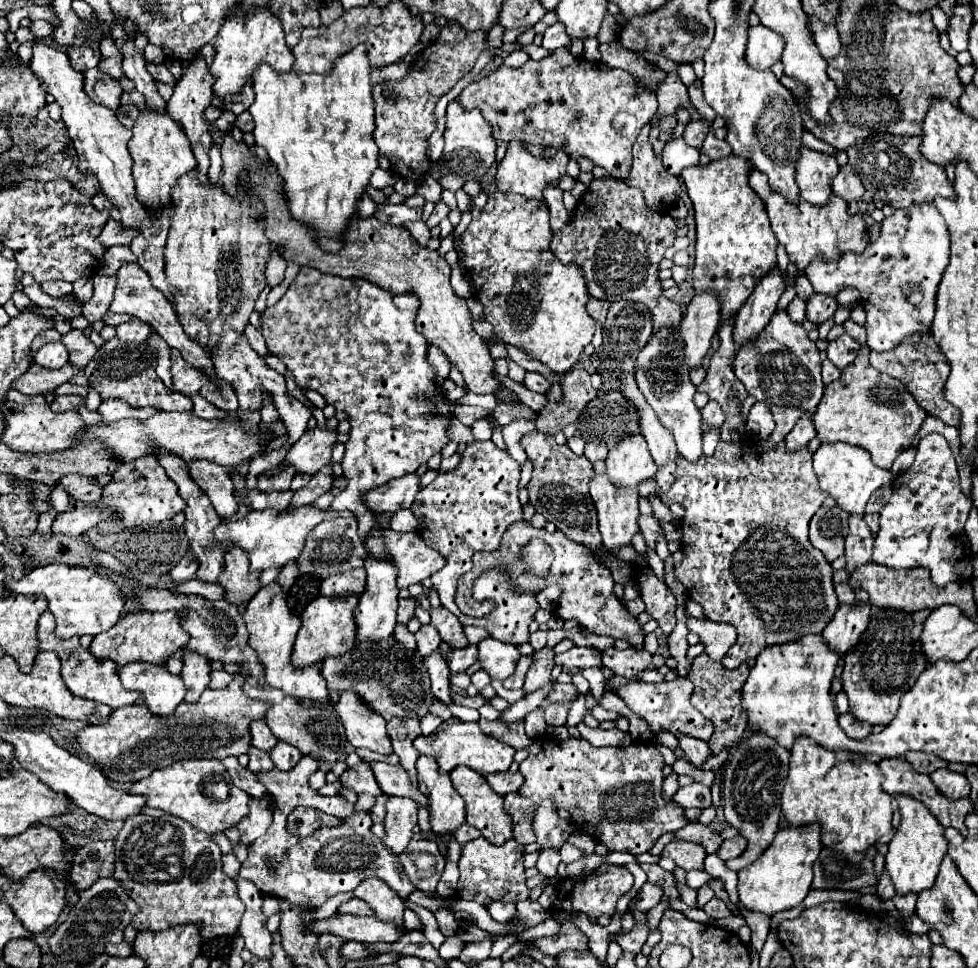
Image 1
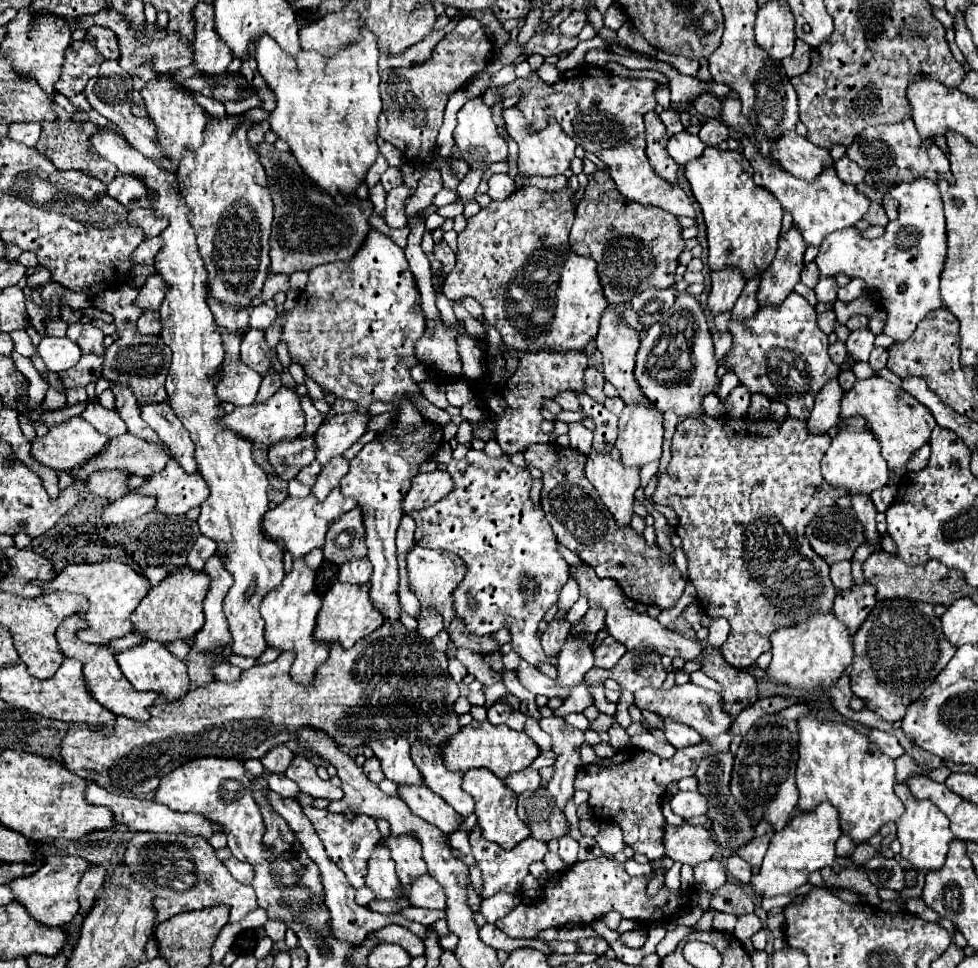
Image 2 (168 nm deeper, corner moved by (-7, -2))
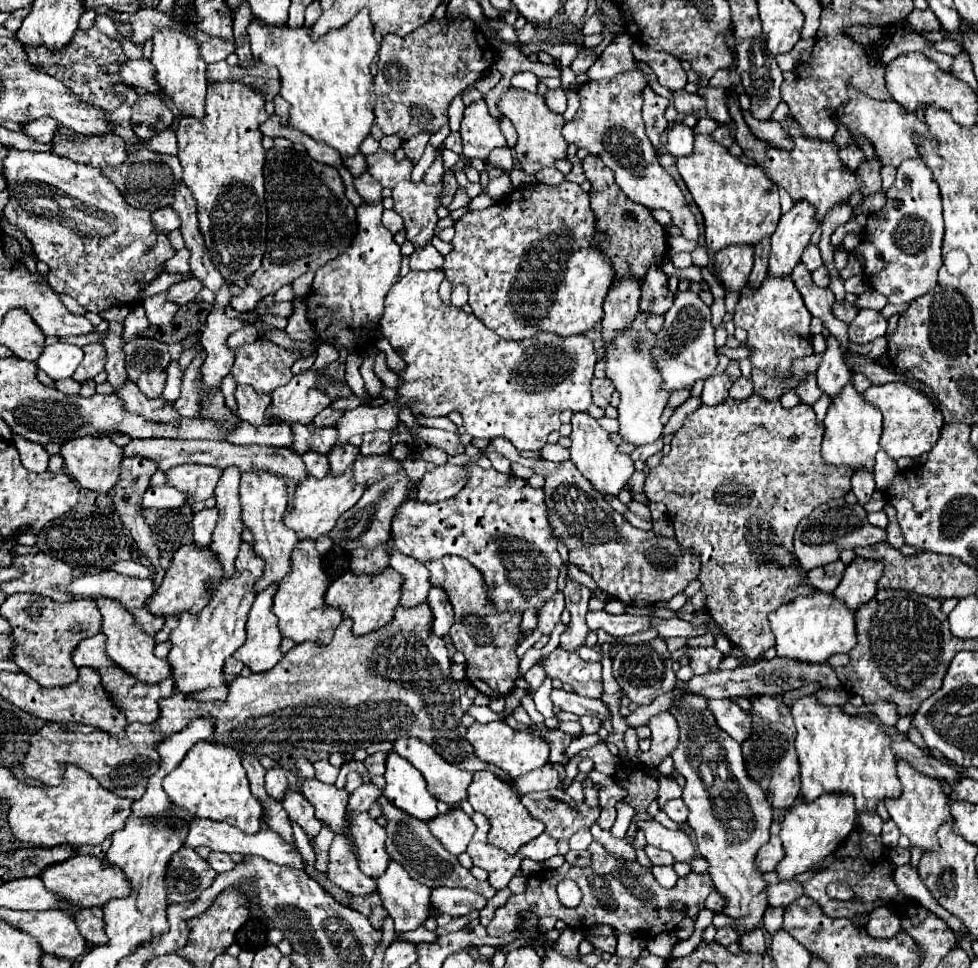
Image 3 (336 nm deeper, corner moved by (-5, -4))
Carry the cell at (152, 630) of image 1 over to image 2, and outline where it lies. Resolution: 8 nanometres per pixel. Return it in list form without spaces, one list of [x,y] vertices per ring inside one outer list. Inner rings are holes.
[[[188,566],[172,572],[166,580],[162,580],[158,586],[154,586],[138,604],[138,608],[132,612],[132,624],[136,632],[144,634],[150,640],[168,642],[168,640],[186,640],[192,638],[202,626],[204,626],[204,612],[202,602],[210,590],[208,576],[200,570],[192,570]]]

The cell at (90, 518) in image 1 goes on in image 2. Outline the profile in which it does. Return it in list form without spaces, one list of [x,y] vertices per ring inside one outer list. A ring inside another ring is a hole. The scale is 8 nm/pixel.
[[[128,494],[126,498],[120,498],[116,502],[112,502],[106,510],[104,510],[104,520],[108,524],[122,524],[122,522],[128,522],[128,520],[134,520],[150,510],[154,510],[156,498],[152,496],[142,496],[142,494]]]

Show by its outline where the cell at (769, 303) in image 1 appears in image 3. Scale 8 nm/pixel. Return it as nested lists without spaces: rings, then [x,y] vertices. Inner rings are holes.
[[[798,202],[790,212],[782,214],[778,230],[772,234],[768,276],[788,278],[798,266],[814,230],[814,208],[808,202]]]

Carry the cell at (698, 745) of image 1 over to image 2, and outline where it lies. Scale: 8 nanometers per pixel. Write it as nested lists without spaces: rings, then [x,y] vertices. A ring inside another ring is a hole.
[[[664,720],[664,728],[662,728],[664,736],[666,736],[666,742],[670,742],[674,748],[686,748],[686,746],[694,746],[702,740],[702,736],[684,726],[682,722],[676,722],[676,720]]]

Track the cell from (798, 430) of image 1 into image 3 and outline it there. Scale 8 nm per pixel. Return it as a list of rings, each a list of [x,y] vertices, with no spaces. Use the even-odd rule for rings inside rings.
[[[826,338],[826,352],[824,352],[824,360],[816,370],[816,378],[818,378],[818,386],[820,390],[830,396],[836,398],[838,392],[842,392],[842,386],[846,386],[846,382],[850,382],[852,372],[848,370],[848,366],[842,360],[842,352],[840,352],[840,344],[834,342],[834,338]]]

